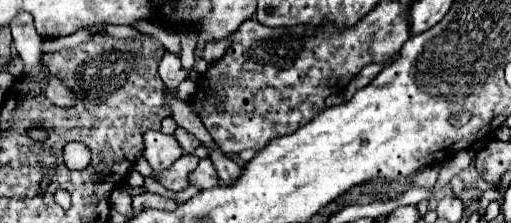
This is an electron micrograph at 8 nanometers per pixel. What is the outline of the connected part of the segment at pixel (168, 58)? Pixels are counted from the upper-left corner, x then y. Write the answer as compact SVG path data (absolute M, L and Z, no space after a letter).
M166 52L166 54L164 54L164 58L160 60L160 66L158 66L158 72L160 72L162 82L166 84L166 88L168 88L172 94L176 92L178 84L188 78L188 72L182 68L180 58L178 58L176 54L172 54L172 52Z

